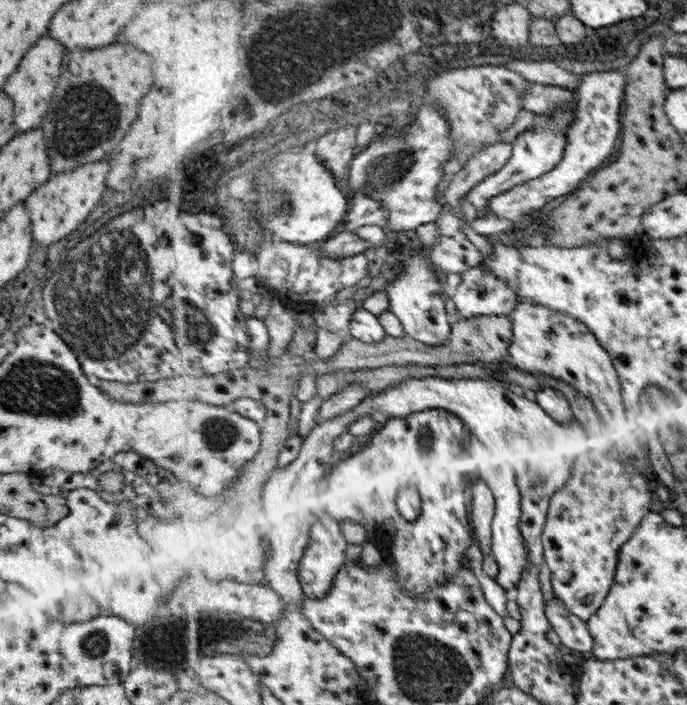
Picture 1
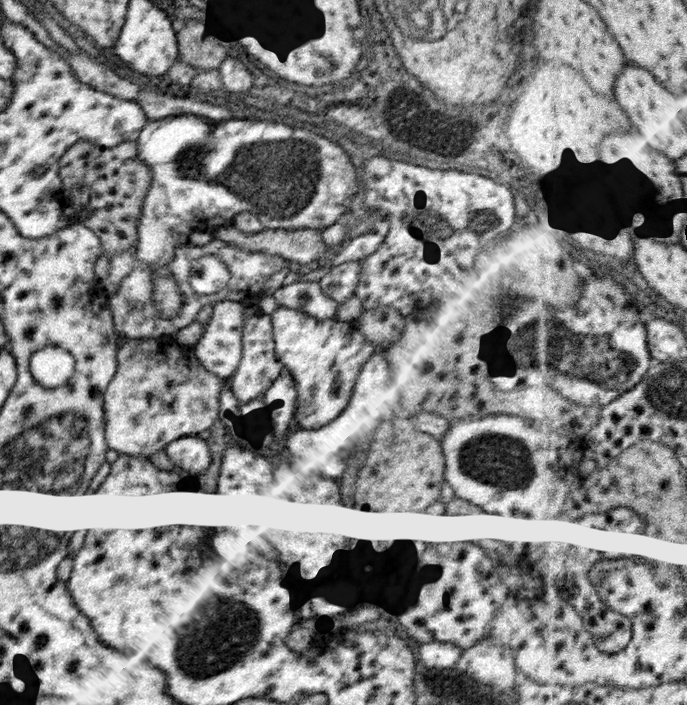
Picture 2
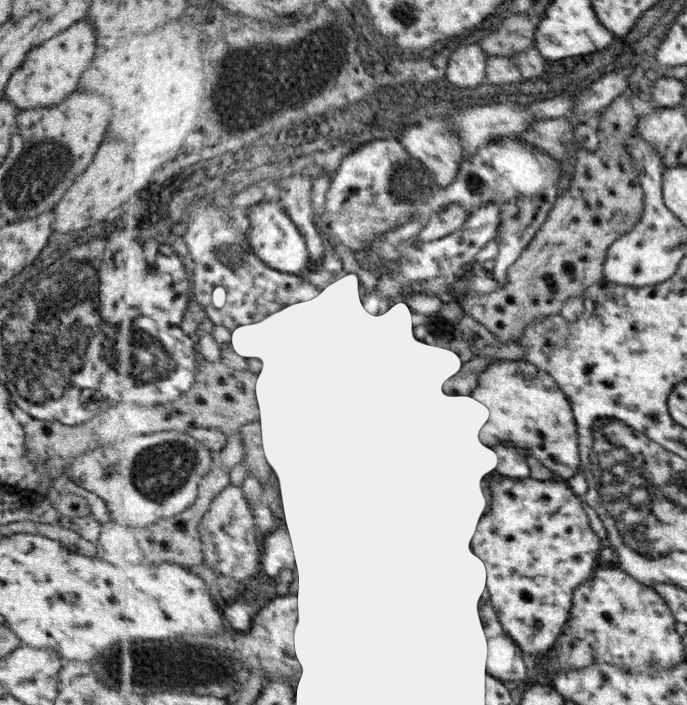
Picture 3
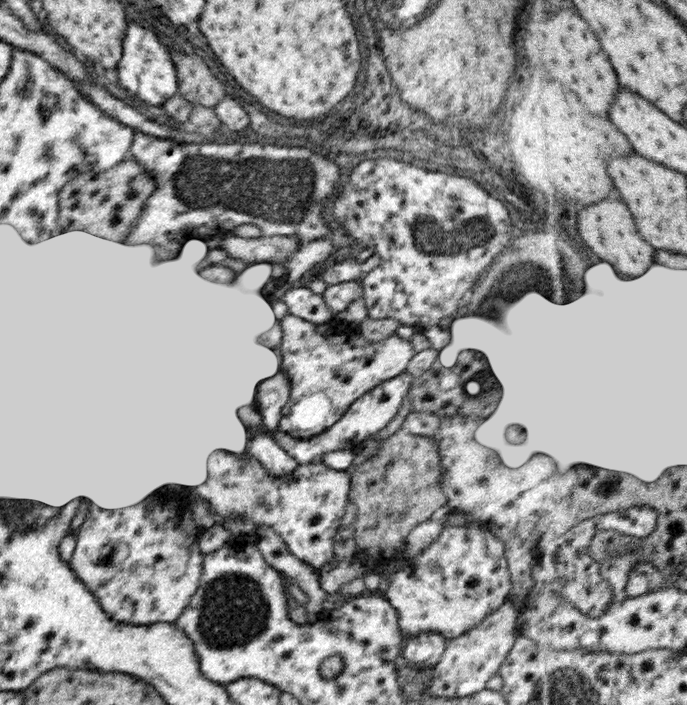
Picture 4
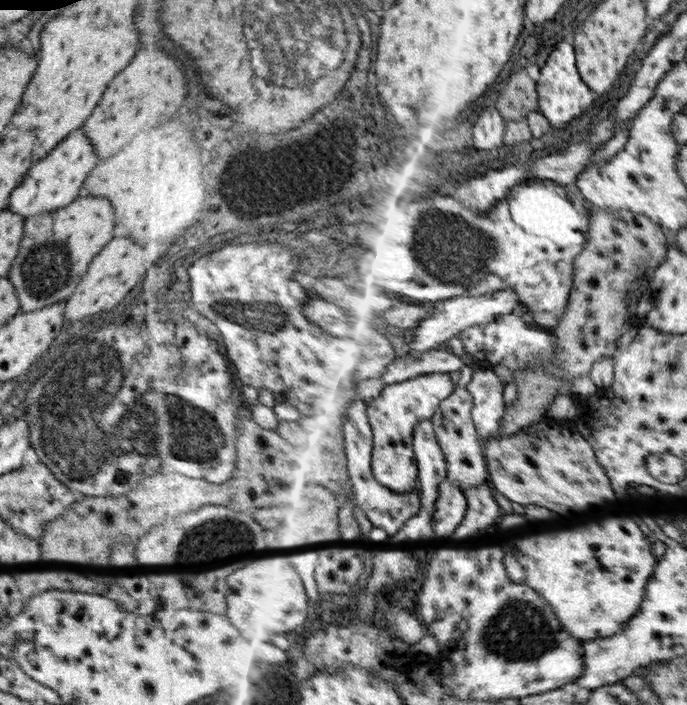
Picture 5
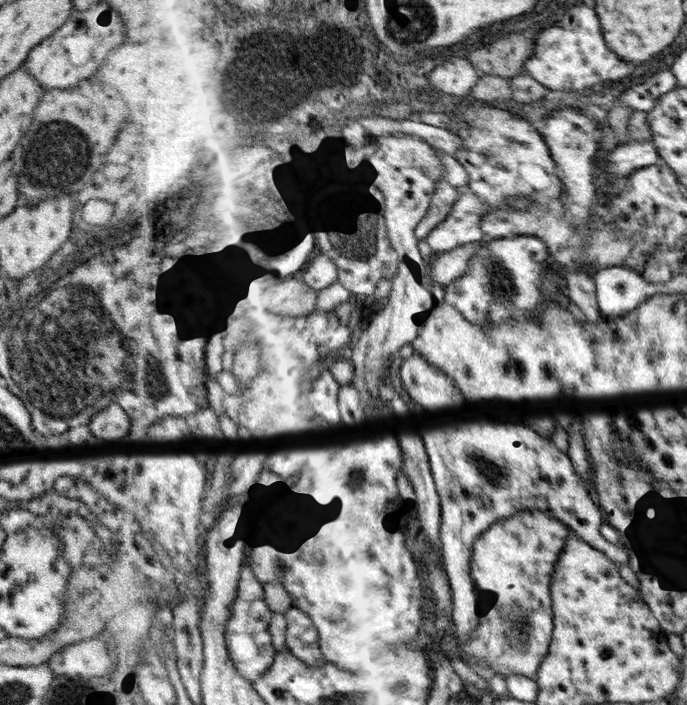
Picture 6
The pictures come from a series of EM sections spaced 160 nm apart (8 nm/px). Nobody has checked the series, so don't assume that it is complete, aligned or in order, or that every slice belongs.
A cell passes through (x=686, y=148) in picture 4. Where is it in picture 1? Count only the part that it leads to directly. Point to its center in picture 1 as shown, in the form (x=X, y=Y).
(x=92, y=22)

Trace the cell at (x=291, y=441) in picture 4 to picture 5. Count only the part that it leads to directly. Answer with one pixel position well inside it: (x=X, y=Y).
(x=391, y=511)

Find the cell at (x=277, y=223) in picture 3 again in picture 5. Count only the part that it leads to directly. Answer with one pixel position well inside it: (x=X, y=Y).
(x=332, y=318)

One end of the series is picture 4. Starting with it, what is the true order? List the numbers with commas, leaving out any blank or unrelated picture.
4, 2, 5, 3, 1, 6

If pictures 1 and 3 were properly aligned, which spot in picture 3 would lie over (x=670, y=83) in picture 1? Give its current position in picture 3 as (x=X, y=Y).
(x=640, y=113)

